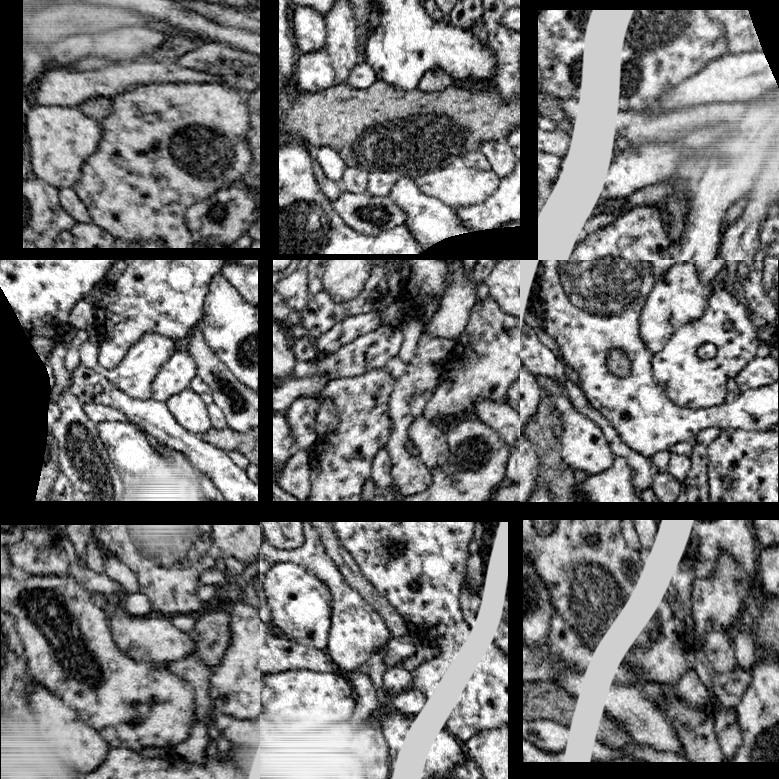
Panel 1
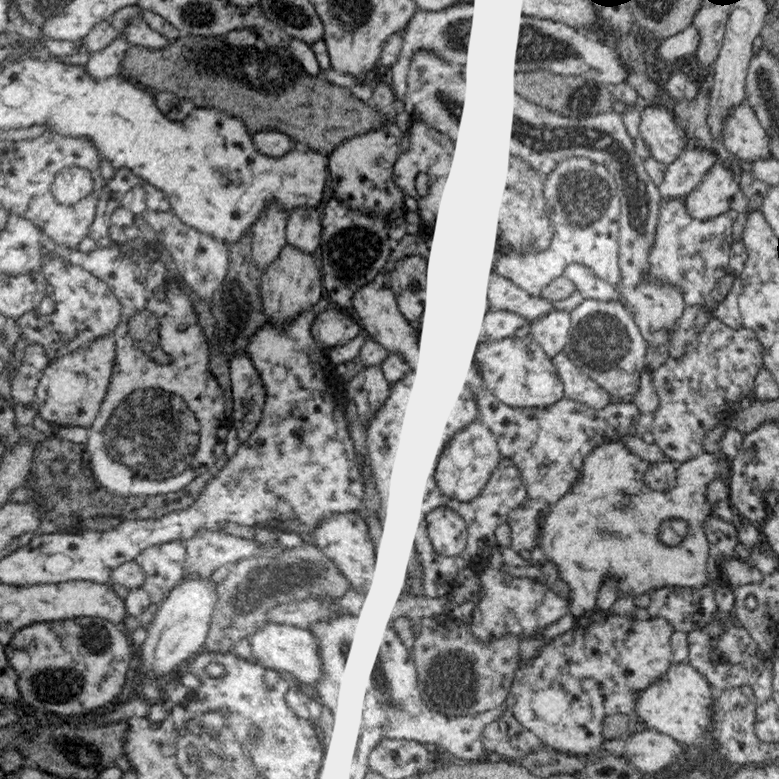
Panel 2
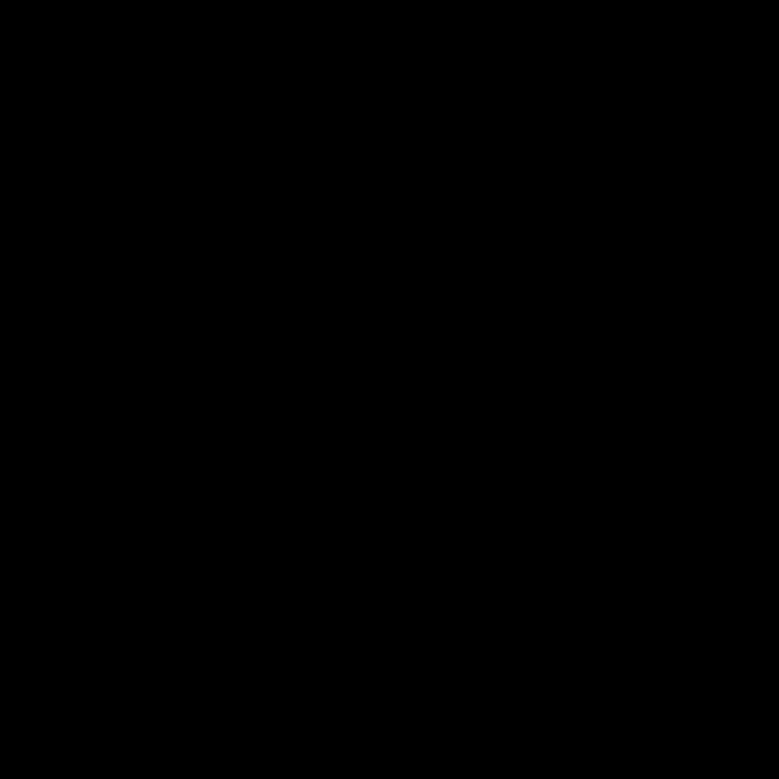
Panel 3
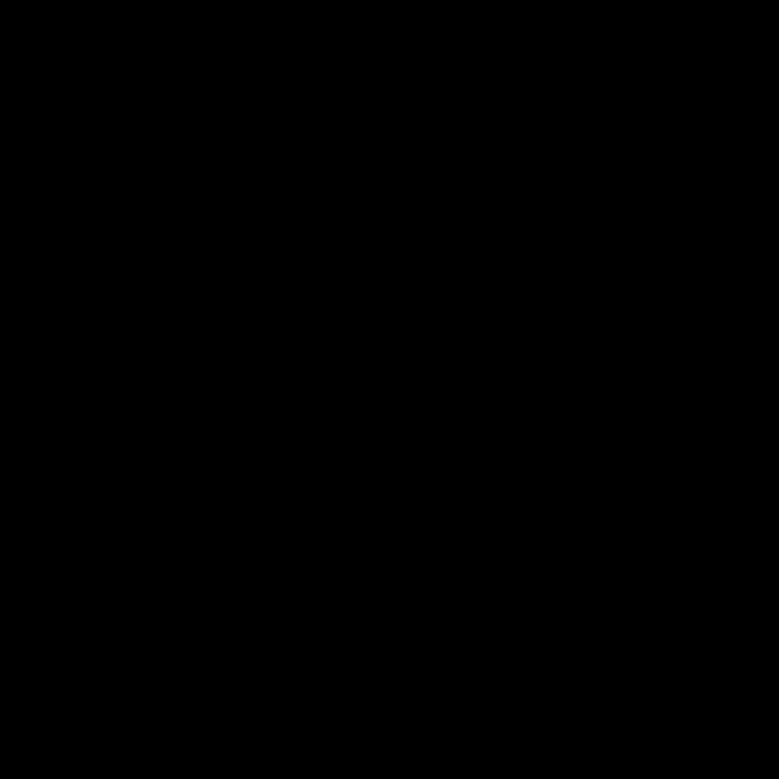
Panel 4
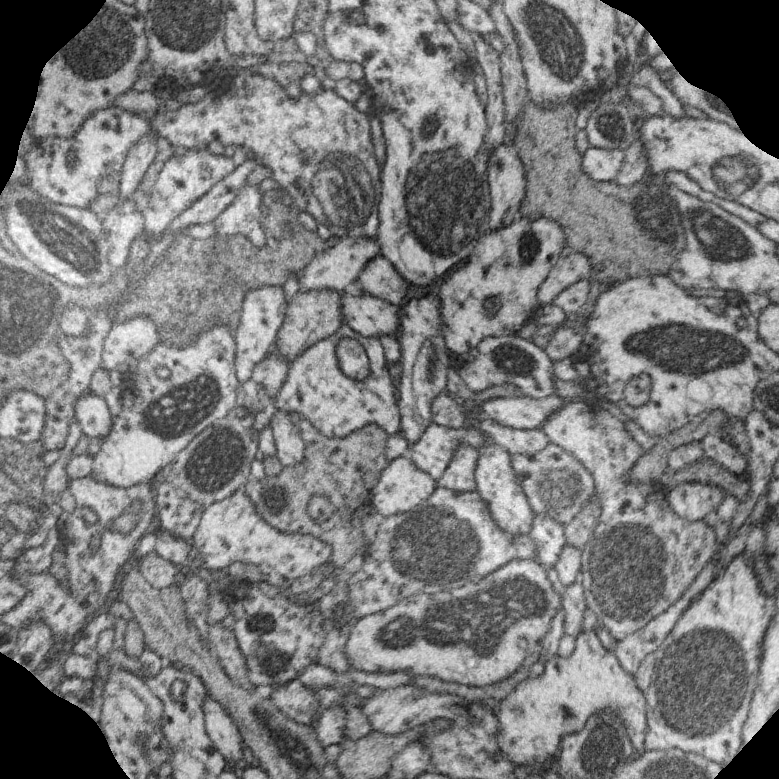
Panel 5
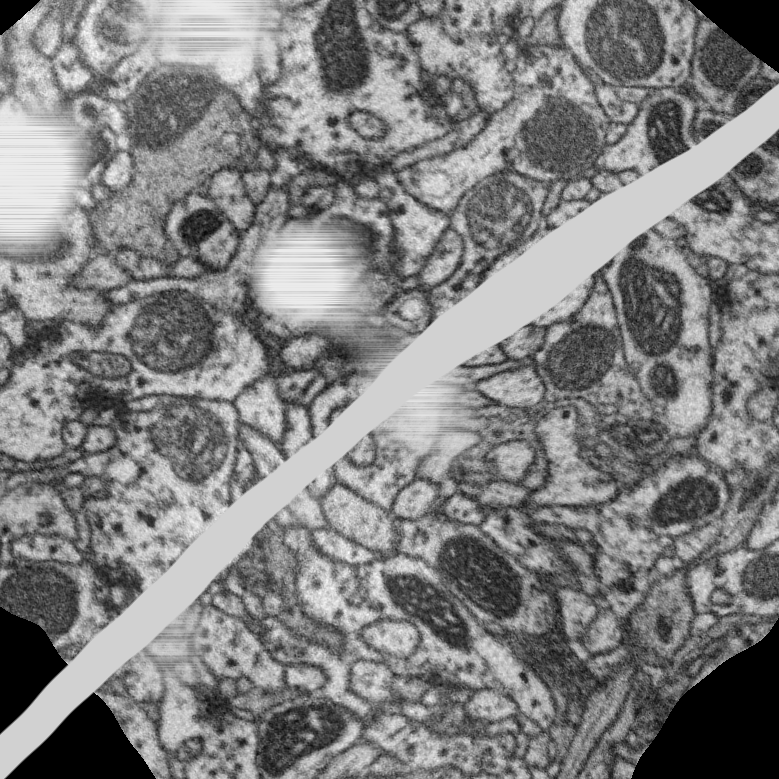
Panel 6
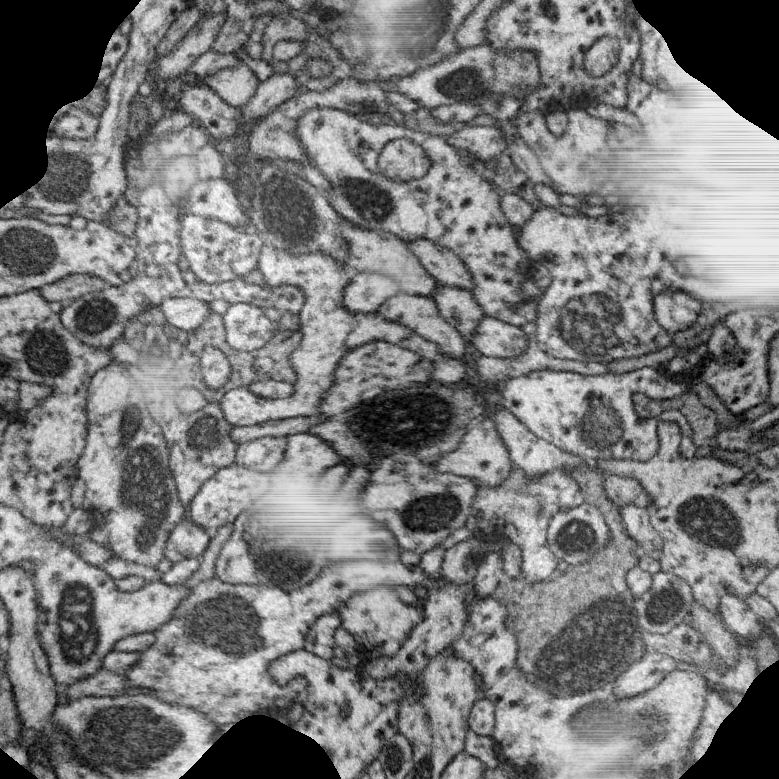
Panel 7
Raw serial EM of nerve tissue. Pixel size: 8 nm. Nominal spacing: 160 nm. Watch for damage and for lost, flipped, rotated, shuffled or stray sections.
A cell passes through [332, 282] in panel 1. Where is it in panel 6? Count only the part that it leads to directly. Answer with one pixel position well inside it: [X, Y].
[663, 306]

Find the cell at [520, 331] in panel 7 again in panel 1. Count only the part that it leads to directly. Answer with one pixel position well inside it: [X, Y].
[308, 26]

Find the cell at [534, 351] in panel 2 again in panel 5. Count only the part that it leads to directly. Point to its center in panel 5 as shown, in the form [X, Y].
[498, 486]

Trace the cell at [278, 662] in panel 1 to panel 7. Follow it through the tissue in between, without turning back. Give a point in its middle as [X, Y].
[200, 446]

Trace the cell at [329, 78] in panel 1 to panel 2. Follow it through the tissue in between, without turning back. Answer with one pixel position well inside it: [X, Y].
[217, 182]

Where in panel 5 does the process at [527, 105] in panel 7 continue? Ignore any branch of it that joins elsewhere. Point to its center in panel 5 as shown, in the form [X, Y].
[104, 142]

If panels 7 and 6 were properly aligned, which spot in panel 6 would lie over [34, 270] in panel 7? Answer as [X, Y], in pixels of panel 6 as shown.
[761, 554]

